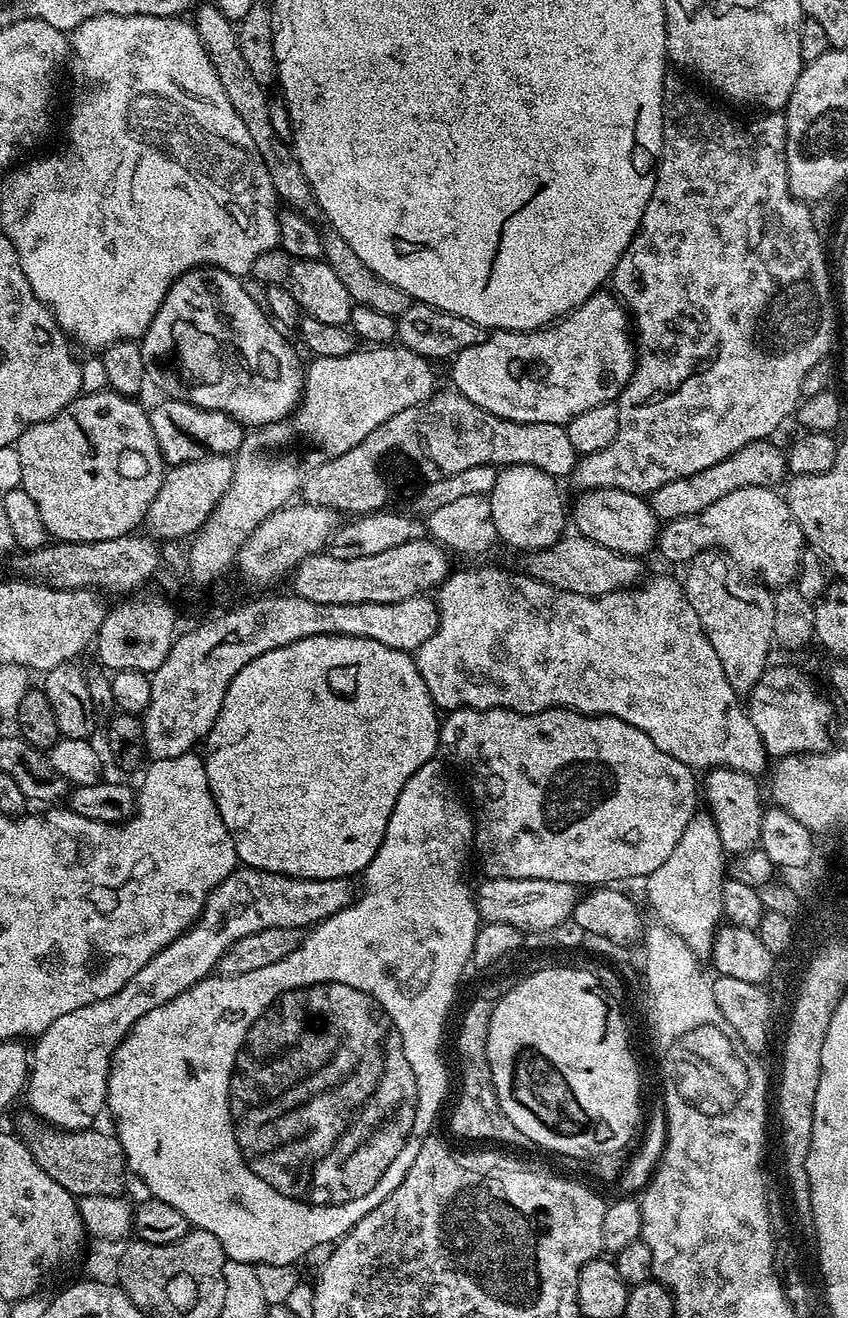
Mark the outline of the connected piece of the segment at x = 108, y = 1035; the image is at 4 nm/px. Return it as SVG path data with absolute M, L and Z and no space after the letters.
M247 866L237 867L236 871L222 881L213 892L208 894L204 909L200 917L188 931L182 933L170 946L166 946L158 954L134 974L118 990L118 994L110 994L110 998L102 998L98 1002L90 1002L90 1006L78 1006L78 1010L70 1010L70 1014L62 1014L62 1018L54 1018L50 1026L41 1032L34 1044L34 1051L30 1056L30 1071L26 1085L28 1104L33 1108L39 1119L69 1132L88 1130L103 1113L108 1099L108 1071L112 1068L112 1056L124 1035L128 1033L134 1022L142 1018L150 1010L165 1004L178 994L182 994L200 980L205 979L219 965L224 957L224 951L238 938L246 938L246 934L258 934L258 930L271 928L299 928L311 929L326 918L338 914L344 908L350 907L354 899L352 892L353 881L348 878L330 878L329 880L311 880L287 876L277 872L267 872L261 868Z

